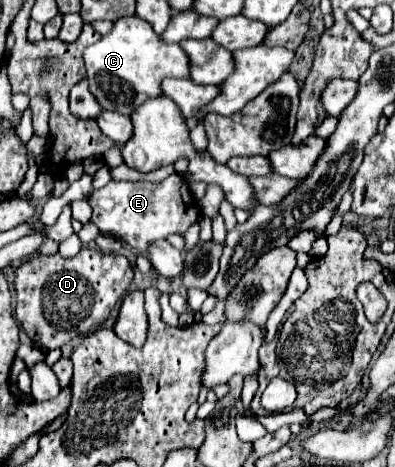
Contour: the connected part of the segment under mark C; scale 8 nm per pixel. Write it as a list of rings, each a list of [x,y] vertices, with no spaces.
[[[127,16],[113,22],[109,34],[101,36],[99,42],[87,46],[83,52],[89,90],[103,110],[113,110],[129,116],[147,98],[161,96],[161,80],[167,76],[187,78],[189,58],[179,44],[167,44],[157,36],[147,22],[139,16]]]

